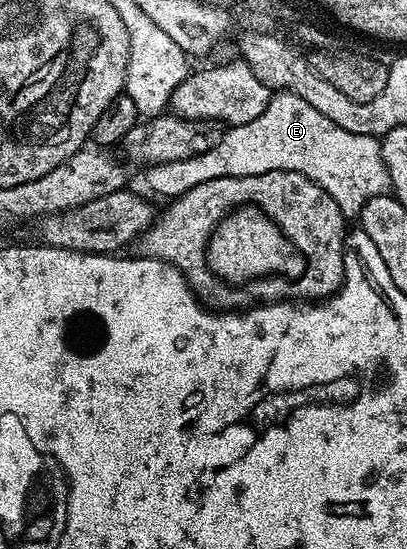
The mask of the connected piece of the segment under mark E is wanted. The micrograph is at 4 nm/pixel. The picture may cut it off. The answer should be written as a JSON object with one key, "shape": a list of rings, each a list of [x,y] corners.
{"shape":[[[287,91],[271,94],[268,105],[264,109],[264,113],[260,113],[260,117],[256,117],[256,121],[248,121],[248,125],[236,125],[229,129],[223,130],[222,139],[212,149],[208,149],[208,153],[200,153],[200,157],[188,157],[184,161],[168,161],[167,163],[155,163],[147,166],[146,171],[146,187],[147,192],[155,191],[158,195],[167,195],[167,200],[173,201],[178,196],[188,193],[188,189],[192,189],[196,185],[204,185],[206,181],[216,181],[226,177],[252,177],[253,175],[263,175],[264,173],[272,173],[273,171],[291,171],[292,173],[300,173],[304,177],[308,177],[316,185],[320,185],[320,189],[324,189],[328,193],[328,197],[332,197],[332,201],[336,201],[336,205],[340,205],[343,216],[347,220],[357,220],[362,214],[364,205],[368,201],[372,201],[372,197],[387,194],[391,190],[390,178],[388,177],[388,169],[382,160],[382,144],[373,135],[361,135],[360,133],[348,133],[348,129],[340,129],[340,125],[335,125],[332,121],[328,121],[328,117],[324,117],[324,113],[312,109],[312,105],[308,105],[308,101],[304,101],[304,97],[296,97]]]}

